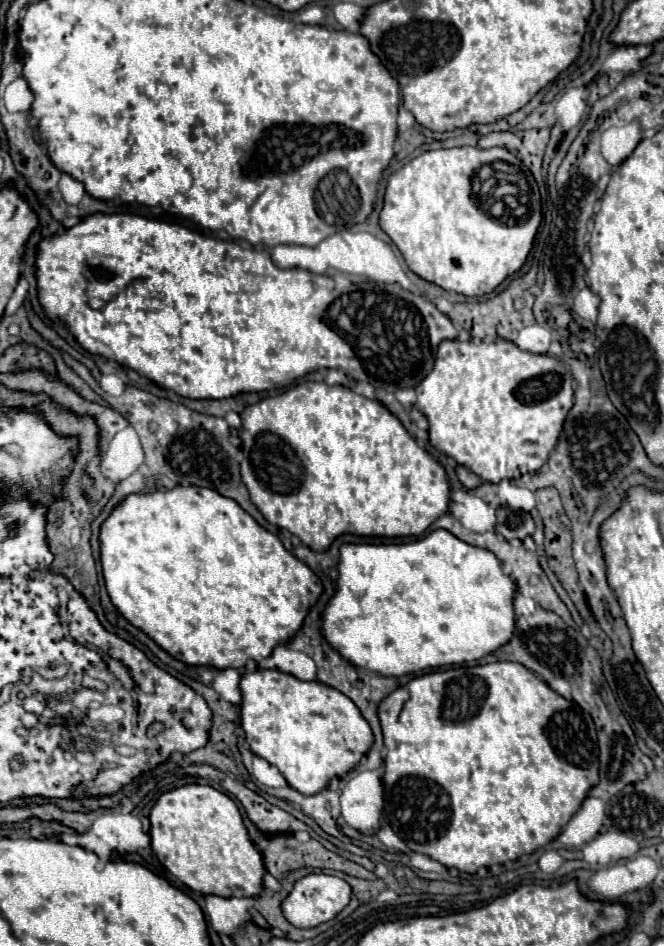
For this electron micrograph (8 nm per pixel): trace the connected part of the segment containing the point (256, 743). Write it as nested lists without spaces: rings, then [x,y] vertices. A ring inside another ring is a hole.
[[[258,669],[254,673],[242,675],[240,693],[242,693],[240,721],[252,753],[278,767],[278,771],[286,777],[288,785],[304,795],[320,793],[322,789],[328,787],[328,783],[334,777],[348,775],[374,743],[372,729],[358,711],[358,707],[344,693],[324,683],[300,681],[288,673]]]

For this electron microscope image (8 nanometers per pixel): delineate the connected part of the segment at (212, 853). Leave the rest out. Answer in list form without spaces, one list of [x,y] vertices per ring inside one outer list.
[[[210,785],[178,787],[174,791],[160,795],[156,805],[152,807],[150,823],[152,823],[150,837],[154,855],[174,877],[178,877],[192,891],[218,897],[258,897],[262,893],[266,873],[264,859],[248,835],[238,805],[226,793]]]

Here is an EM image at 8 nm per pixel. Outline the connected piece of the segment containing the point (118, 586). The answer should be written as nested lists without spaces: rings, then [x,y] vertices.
[[[176,487],[172,491],[154,491],[154,493],[134,493],[128,495],[114,511],[112,515],[102,523],[100,527],[100,557],[104,567],[104,581],[108,595],[114,603],[114,607],[138,629],[142,629],[148,637],[152,637],[164,651],[168,651],[174,659],[186,663],[186,665],[212,665],[214,669],[242,669],[250,659],[260,663],[264,657],[270,657],[274,647],[280,643],[288,643],[290,637],[294,637],[296,631],[304,625],[304,619],[316,599],[322,595],[324,587],[320,579],[312,573],[312,569],[298,561],[292,553],[288,553],[282,545],[282,541],[260,527],[236,501],[228,497],[220,497],[220,493],[212,489],[200,489],[200,487]]]

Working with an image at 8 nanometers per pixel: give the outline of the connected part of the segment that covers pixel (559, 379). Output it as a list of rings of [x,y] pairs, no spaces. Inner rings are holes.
[[[497,337],[496,341],[488,342],[482,341],[482,339],[474,339],[465,341],[442,341],[440,347],[438,347],[438,355],[436,355],[436,363],[434,363],[434,369],[428,377],[424,377],[424,381],[416,387],[416,395],[418,395],[418,401],[416,401],[416,407],[426,415],[430,427],[428,427],[428,433],[430,433],[430,443],[434,447],[440,447],[446,455],[452,455],[460,465],[472,469],[478,477],[482,477],[484,481],[490,481],[490,483],[500,483],[502,479],[514,479],[518,473],[530,473],[534,475],[550,457],[550,451],[556,447],[558,443],[558,437],[560,437],[560,431],[564,427],[564,419],[568,415],[568,411],[572,409],[572,401],[574,401],[574,377],[572,373],[552,355],[534,355],[534,353],[528,353],[528,351],[522,351],[518,349],[514,343]]]

